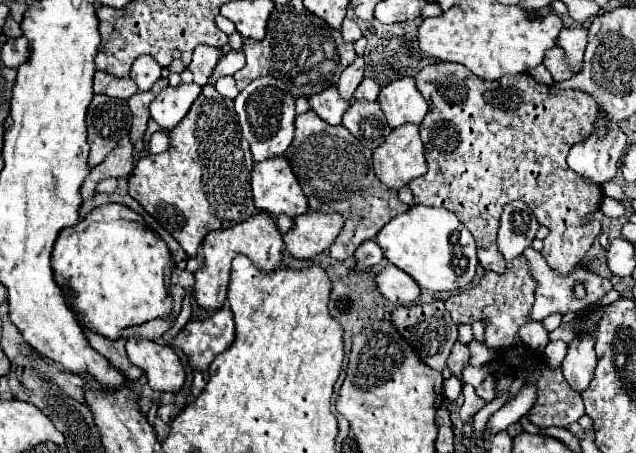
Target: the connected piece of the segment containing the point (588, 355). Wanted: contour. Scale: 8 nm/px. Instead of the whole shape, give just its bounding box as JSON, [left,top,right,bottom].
[562,331,596,391]

